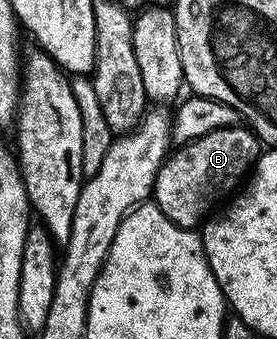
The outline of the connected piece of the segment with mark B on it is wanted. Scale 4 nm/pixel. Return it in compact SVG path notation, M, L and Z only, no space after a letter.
M235 125L216 129L196 141L179 146L177 150L158 171L152 202L168 221L194 229L215 210L213 207L238 182L241 184L247 178L260 154L260 140L249 126Z

